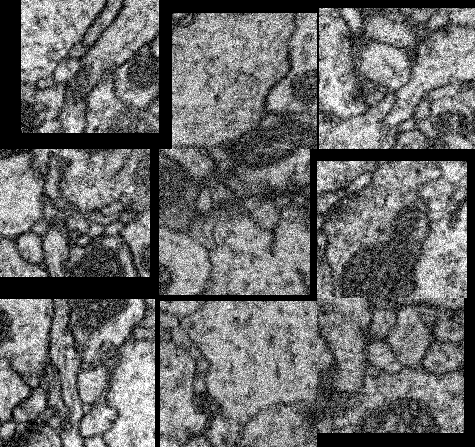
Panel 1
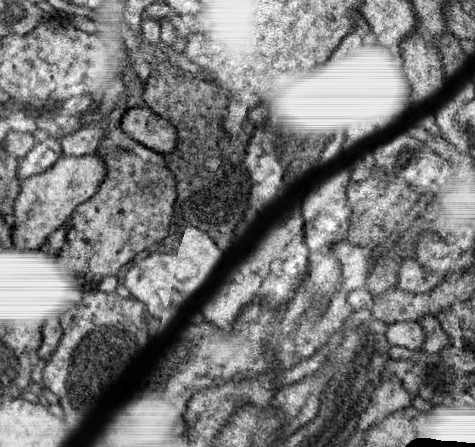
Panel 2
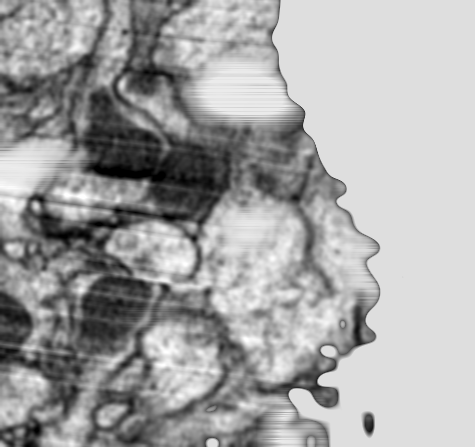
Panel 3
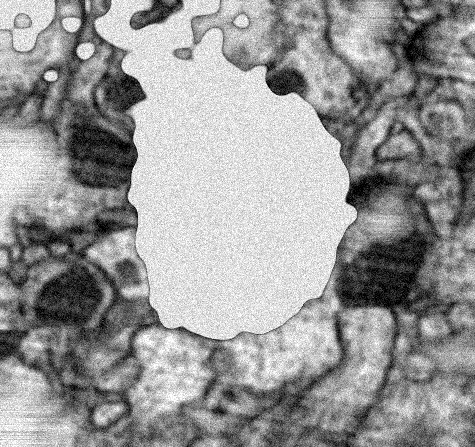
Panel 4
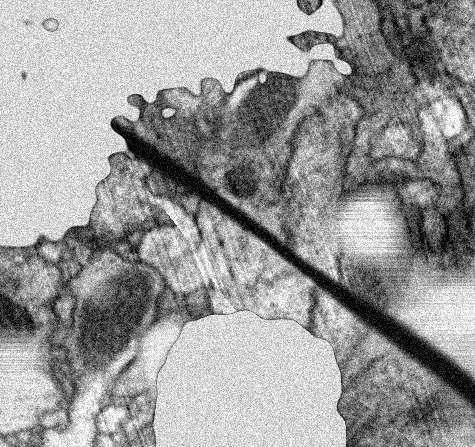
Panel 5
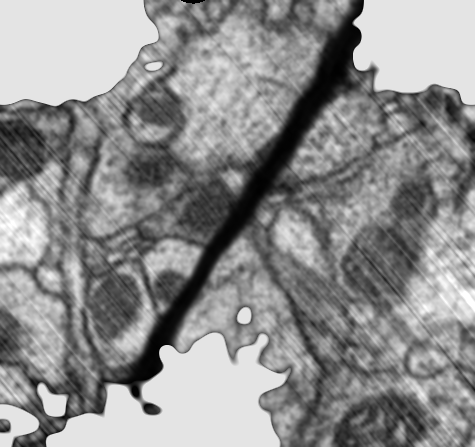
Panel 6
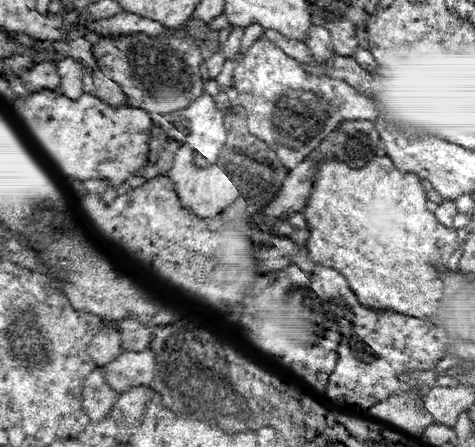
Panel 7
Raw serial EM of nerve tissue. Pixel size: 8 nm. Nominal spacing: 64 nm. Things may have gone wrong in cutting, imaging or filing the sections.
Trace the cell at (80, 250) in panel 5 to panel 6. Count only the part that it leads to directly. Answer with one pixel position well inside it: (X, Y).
(18, 229)

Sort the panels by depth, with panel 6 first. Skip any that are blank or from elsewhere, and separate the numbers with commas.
6, 1, 7, 4, 3, 5, 2

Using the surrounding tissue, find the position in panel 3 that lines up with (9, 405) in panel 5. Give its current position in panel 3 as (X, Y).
(6, 403)

